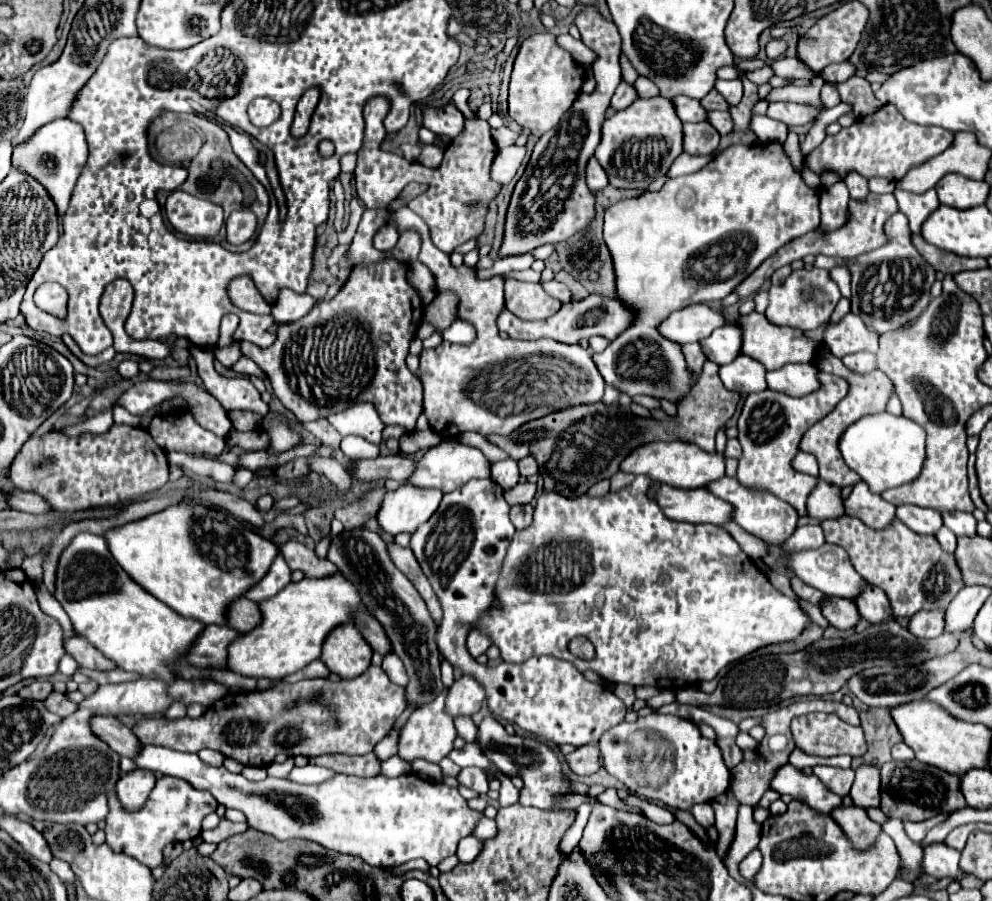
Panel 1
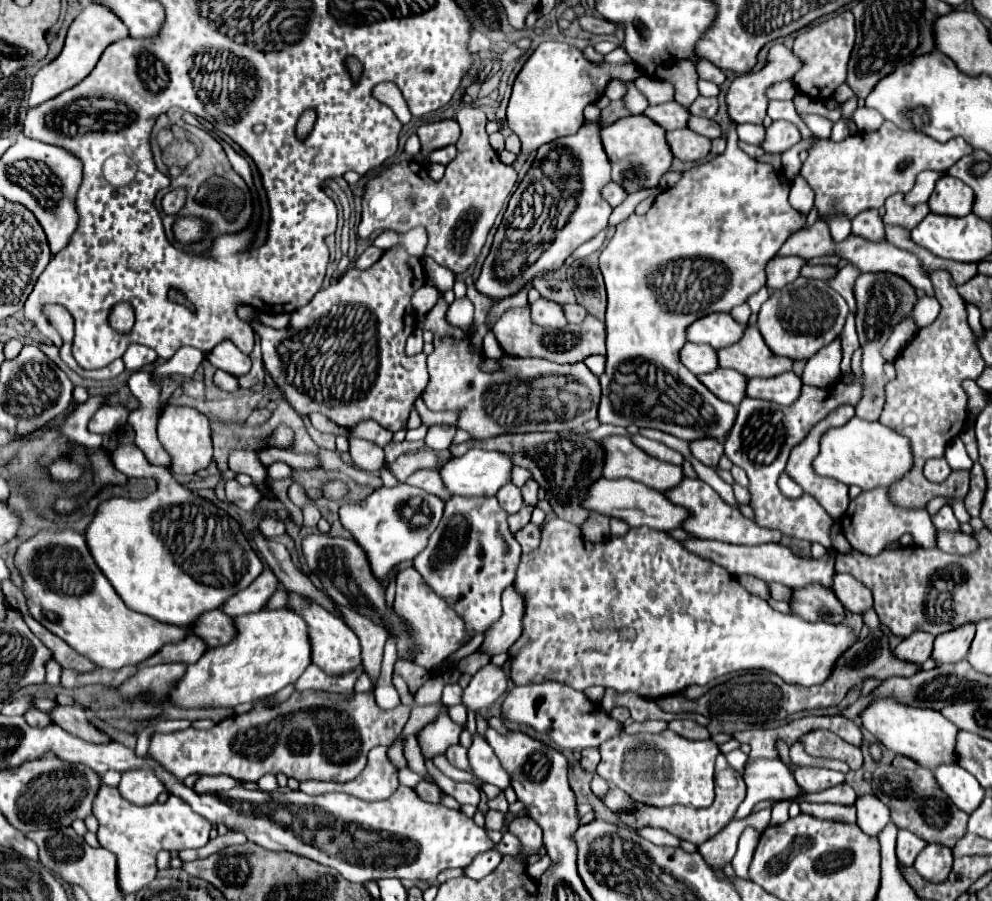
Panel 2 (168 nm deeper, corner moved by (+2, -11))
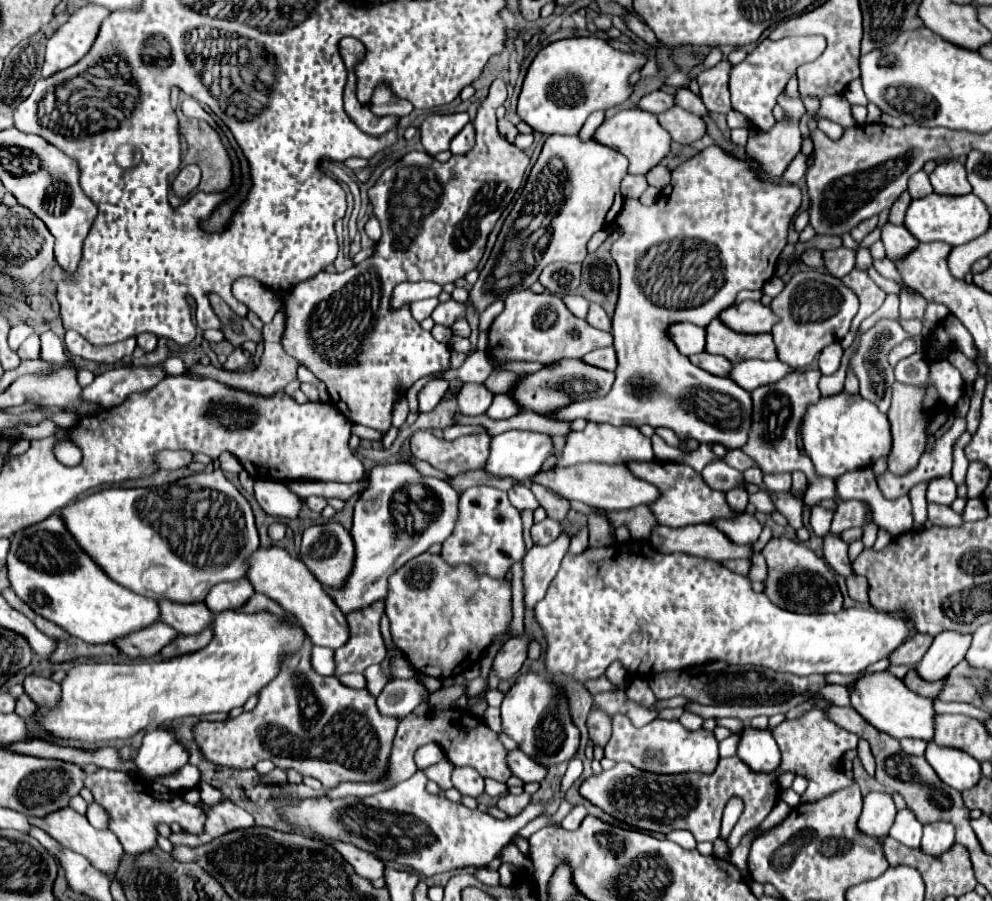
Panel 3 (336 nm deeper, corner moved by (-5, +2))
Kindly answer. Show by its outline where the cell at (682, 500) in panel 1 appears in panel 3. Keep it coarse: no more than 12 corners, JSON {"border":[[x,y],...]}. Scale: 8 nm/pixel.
{"border":[[585,462],[535,474],[567,500],[605,510],[651,506],[657,486],[621,464]]}

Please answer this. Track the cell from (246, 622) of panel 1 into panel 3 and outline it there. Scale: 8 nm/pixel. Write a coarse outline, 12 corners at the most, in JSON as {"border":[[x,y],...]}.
{"border":[[159,602],[161,620],[179,634],[199,634],[213,622],[205,602]]}

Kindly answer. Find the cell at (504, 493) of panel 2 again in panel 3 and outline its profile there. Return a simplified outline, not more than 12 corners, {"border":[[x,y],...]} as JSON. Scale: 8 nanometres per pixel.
{"border":[[523,484],[509,490],[509,500],[517,510],[539,506],[533,492]]}

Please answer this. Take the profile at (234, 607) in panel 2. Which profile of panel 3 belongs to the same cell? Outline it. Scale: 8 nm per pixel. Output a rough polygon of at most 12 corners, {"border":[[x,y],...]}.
{"border":[[247,578],[215,584],[205,598],[213,612],[237,610],[255,594]]}

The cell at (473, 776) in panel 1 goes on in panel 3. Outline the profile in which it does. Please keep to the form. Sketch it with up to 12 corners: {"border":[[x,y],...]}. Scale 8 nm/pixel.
{"border":[[455,768],[453,786],[477,798],[485,790],[473,768]]}

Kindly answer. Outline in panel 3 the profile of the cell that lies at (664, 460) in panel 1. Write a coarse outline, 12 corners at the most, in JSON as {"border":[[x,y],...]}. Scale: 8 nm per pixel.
{"border":[[589,422],[556,466],[655,462],[637,426]]}

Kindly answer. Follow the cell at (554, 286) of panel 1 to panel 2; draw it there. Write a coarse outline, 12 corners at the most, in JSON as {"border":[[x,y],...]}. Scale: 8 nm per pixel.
{"border":[[562,305],[570,323],[582,323],[588,315],[582,305]]}

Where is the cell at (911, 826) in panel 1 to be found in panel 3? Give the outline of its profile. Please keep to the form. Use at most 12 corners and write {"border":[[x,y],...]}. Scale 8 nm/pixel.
{"border":[[905,808],[897,812],[889,836],[919,848],[921,822]]}

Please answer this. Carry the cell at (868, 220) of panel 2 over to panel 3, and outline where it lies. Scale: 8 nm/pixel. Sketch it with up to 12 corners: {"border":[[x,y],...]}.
{"border":[[881,226],[889,258],[903,256],[919,244],[905,226]]}

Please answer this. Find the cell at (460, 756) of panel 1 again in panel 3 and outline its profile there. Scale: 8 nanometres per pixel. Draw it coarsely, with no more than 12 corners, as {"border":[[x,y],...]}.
{"border":[[521,750],[507,752],[513,776],[527,782],[541,782],[547,768],[533,764]]}

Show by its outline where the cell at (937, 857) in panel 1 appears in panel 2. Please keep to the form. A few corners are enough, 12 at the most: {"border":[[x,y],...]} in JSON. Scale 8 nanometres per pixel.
{"border":[[926,845],[916,857],[916,871],[932,883],[946,881],[952,851]]}

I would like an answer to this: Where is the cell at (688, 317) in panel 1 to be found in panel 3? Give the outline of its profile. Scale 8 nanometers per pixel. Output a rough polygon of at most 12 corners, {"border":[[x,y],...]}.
{"border":[[749,300],[717,318],[743,334],[771,332],[775,316]]}

